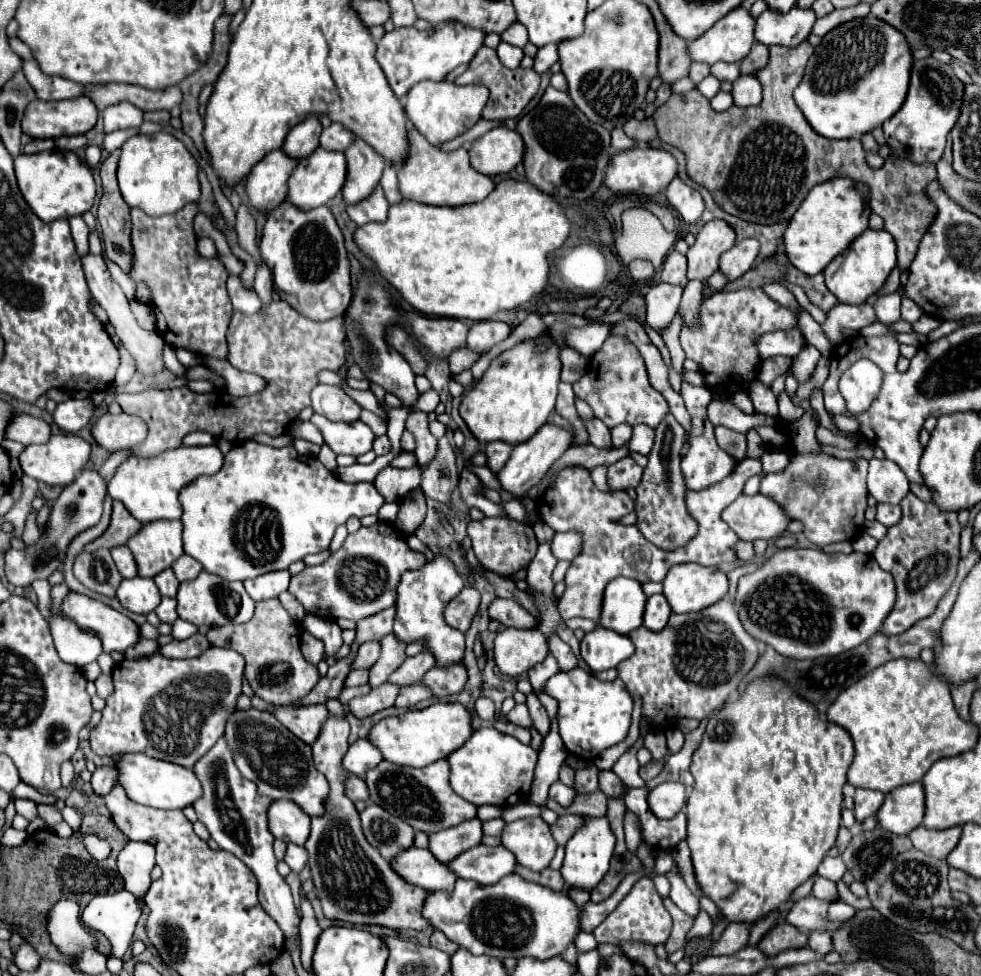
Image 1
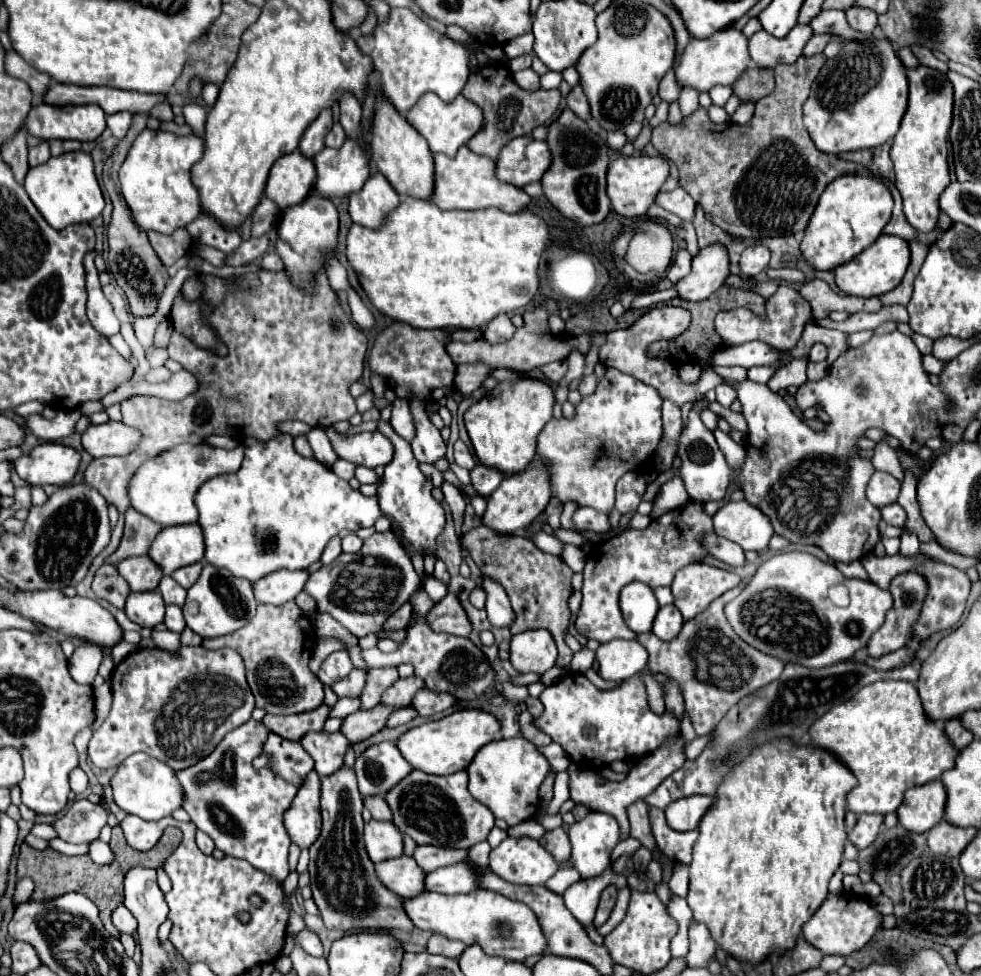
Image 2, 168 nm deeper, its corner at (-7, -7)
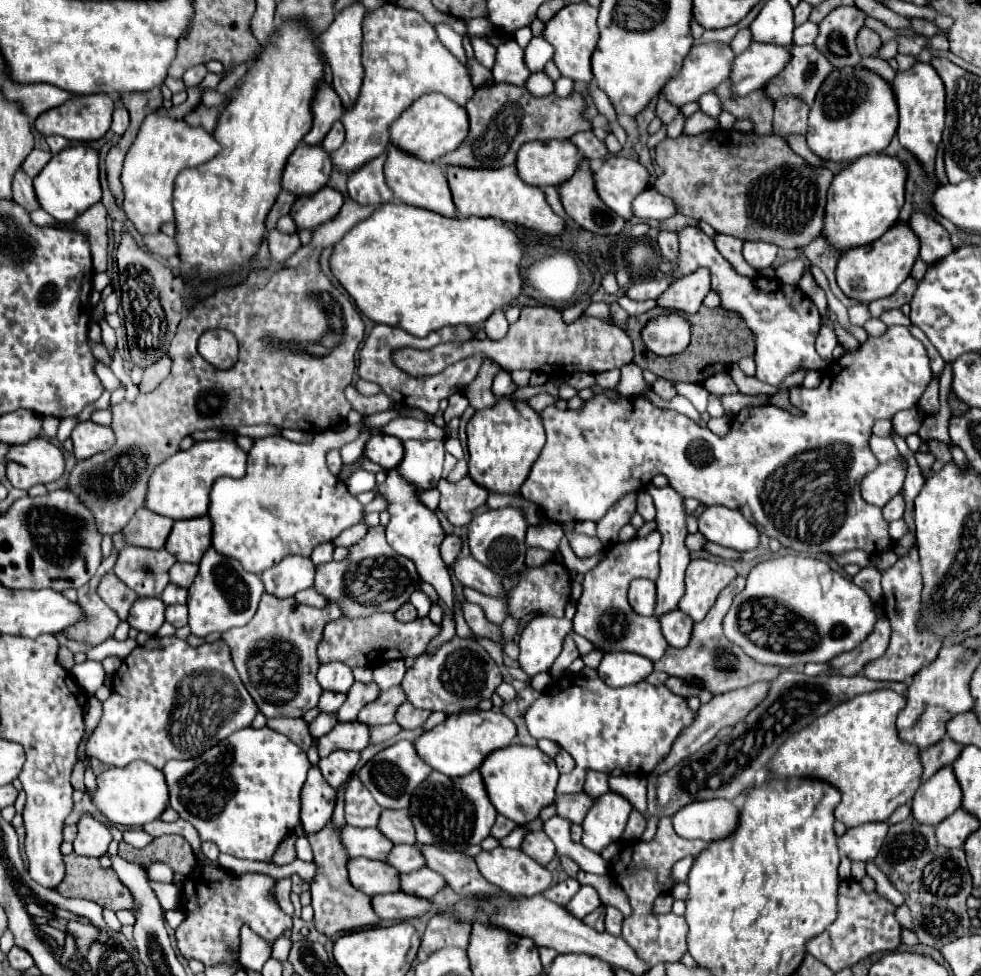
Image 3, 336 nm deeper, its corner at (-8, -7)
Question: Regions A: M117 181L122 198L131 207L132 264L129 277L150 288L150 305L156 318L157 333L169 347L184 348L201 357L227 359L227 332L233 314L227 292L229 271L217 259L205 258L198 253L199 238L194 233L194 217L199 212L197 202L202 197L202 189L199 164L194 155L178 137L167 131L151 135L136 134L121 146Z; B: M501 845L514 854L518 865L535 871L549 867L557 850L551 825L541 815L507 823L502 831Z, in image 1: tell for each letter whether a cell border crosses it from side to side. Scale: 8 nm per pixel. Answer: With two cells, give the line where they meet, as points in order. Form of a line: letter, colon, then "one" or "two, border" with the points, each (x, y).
A: two, border (196, 202), (190, 201), (182, 208), (161, 216), (148, 215), (139, 208), (131, 207)
B: one

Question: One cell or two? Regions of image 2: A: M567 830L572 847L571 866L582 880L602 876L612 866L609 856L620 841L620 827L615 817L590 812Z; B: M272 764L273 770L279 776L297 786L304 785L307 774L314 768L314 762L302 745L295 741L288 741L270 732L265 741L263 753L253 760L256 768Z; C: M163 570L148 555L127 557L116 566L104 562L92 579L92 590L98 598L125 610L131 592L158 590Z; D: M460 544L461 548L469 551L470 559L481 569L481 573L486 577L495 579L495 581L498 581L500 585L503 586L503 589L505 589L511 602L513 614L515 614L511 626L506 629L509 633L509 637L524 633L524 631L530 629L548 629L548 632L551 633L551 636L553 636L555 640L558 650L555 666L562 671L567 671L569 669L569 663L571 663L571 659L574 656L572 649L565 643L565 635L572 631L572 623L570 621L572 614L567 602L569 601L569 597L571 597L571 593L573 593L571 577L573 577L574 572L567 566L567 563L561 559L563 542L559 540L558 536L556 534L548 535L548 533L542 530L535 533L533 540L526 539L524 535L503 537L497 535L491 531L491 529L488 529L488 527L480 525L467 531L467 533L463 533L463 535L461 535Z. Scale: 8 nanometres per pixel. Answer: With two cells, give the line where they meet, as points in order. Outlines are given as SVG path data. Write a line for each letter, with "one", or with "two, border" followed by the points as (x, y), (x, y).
A: one
B: one
C: two, border (116, 566), (116, 570), (131, 591)
D: two, border (532, 540), (545, 552), (560, 556)

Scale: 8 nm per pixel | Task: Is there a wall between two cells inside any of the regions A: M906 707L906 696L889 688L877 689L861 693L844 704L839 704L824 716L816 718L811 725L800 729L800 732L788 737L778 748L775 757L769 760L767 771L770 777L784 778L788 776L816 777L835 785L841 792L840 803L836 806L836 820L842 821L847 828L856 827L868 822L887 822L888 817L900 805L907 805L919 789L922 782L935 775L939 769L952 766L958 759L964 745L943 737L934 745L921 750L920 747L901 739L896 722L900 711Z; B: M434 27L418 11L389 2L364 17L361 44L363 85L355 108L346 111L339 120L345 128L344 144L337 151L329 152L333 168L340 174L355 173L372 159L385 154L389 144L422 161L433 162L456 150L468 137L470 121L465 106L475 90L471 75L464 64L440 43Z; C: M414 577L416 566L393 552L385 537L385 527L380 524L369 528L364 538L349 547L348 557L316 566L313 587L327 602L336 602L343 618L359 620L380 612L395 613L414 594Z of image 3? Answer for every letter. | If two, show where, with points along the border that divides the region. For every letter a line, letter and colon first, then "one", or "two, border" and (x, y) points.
A: two, border (921, 750), (919, 757), (923, 781)
B: two, border (464, 106), (441, 93), (431, 92), (424, 94), (417, 98), (389, 127), (390, 143)
C: one

